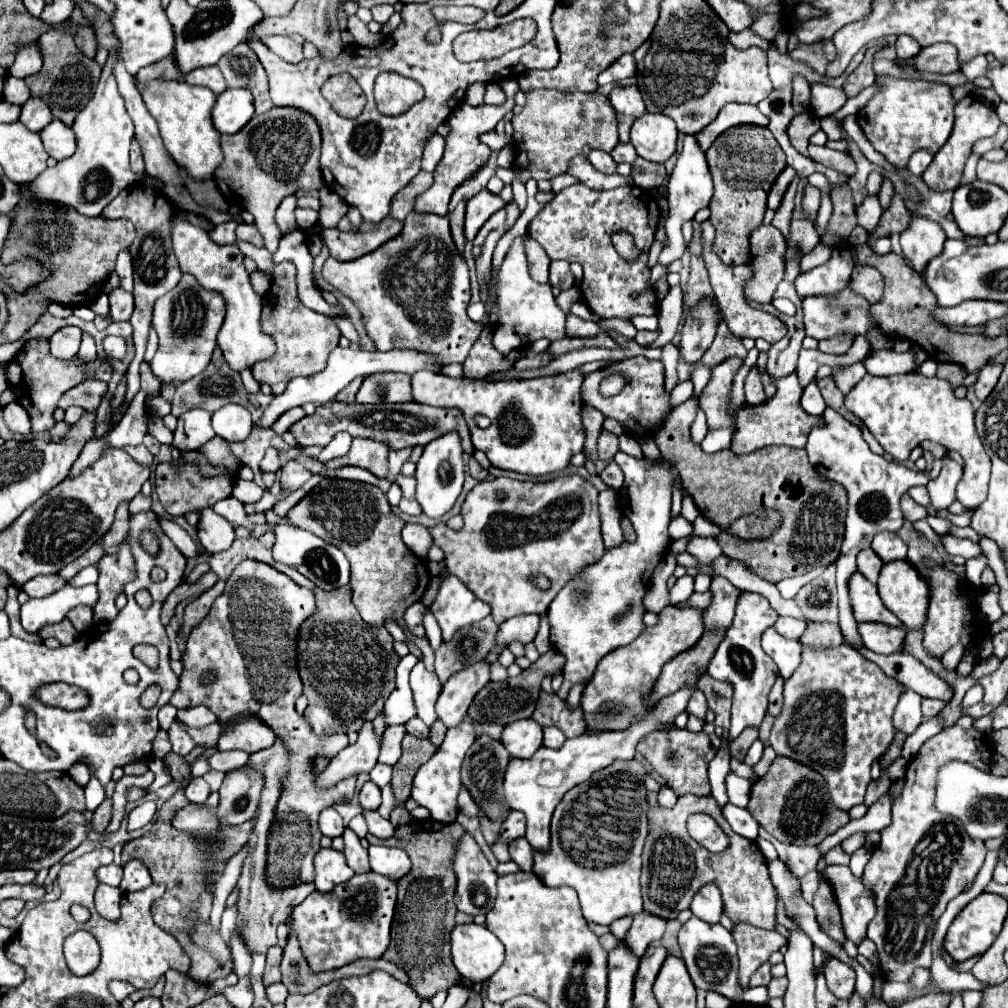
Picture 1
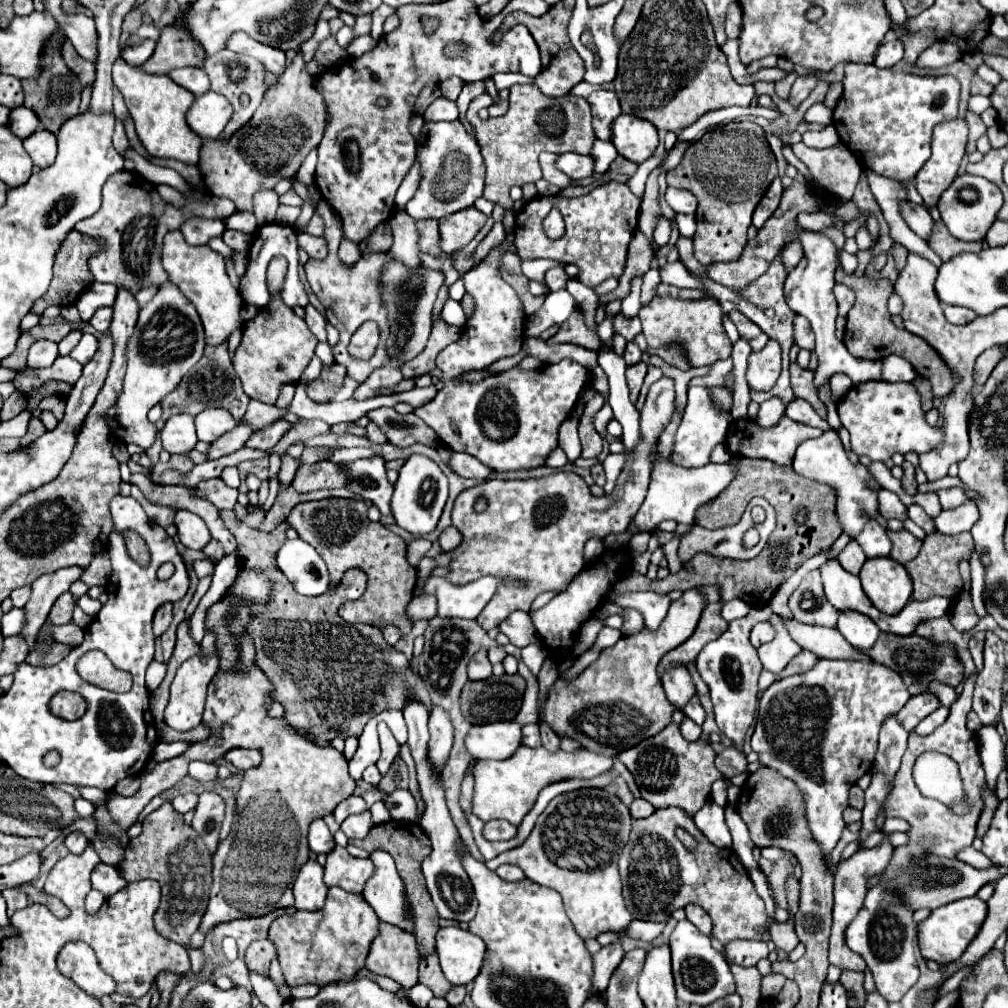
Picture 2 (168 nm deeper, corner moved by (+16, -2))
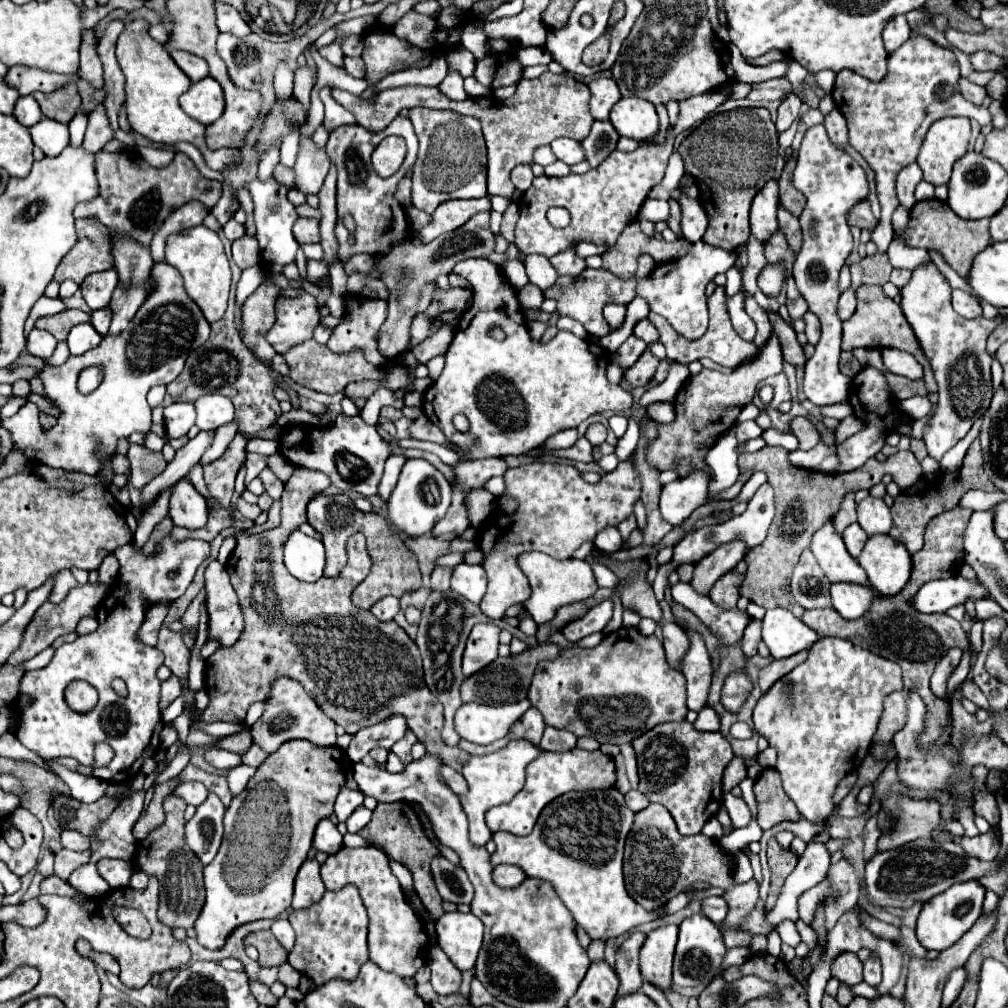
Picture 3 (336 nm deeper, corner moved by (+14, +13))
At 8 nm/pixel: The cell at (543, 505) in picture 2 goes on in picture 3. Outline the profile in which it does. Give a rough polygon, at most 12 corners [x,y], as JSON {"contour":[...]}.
{"contour":[[632,458],[598,484],[574,466],[508,468],[518,510],[478,530],[488,618],[526,602],[522,552],[572,558],[632,514]]}

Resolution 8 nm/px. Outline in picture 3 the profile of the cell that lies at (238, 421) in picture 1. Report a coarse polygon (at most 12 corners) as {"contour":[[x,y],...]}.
{"contour":[[200,396],[196,426],[216,430],[234,420],[234,406],[226,396]]}

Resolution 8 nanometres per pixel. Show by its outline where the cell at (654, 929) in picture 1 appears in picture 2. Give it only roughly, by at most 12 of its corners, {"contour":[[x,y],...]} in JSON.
{"contour":[[620,941],[594,955],[592,991],[604,993],[612,971],[620,965]]}

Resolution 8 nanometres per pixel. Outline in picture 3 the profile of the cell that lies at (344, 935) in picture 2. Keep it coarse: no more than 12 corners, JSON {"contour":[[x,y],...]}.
{"contour":[[356,888],[292,912],[288,962],[316,986],[368,962]]}

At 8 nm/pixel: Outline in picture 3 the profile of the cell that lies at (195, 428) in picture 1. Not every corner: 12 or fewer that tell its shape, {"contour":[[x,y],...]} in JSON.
{"contour":[[194,404],[164,408],[168,438],[186,436],[194,426]]}

